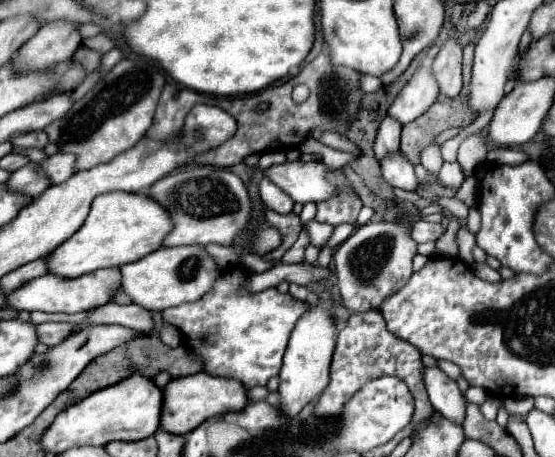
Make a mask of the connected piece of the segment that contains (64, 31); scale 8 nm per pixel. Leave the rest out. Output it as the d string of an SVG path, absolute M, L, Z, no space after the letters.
M48 21L40 31L20 47L16 67L20 69L46 69L58 61L66 61L82 45L78 23Z

